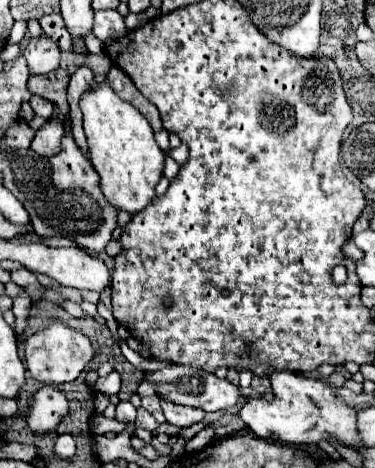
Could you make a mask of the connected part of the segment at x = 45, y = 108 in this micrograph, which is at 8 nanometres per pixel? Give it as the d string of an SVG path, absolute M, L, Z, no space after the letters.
M32 95L30 105L32 105L32 109L34 109L34 113L36 113L36 115L40 115L40 117L44 117L44 119L50 119L50 117L52 117L54 105L52 105L48 99L38 97L38 95Z

